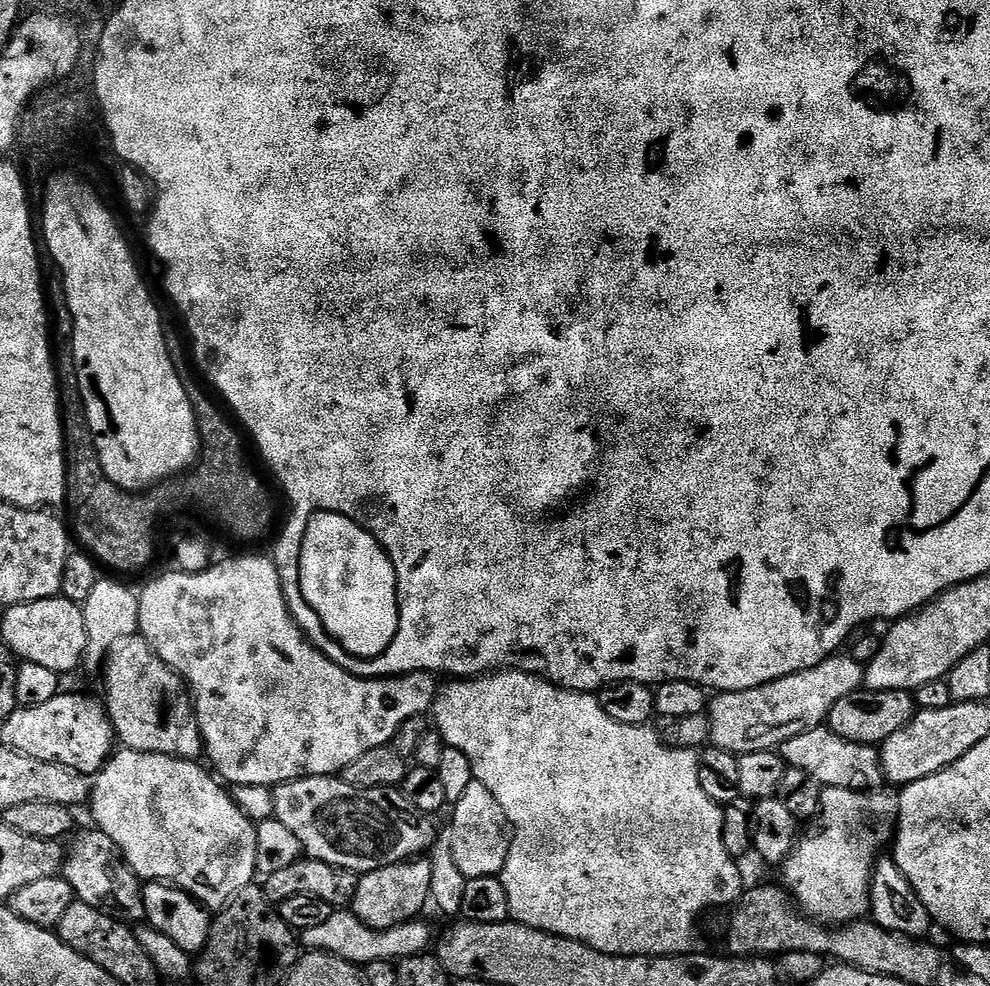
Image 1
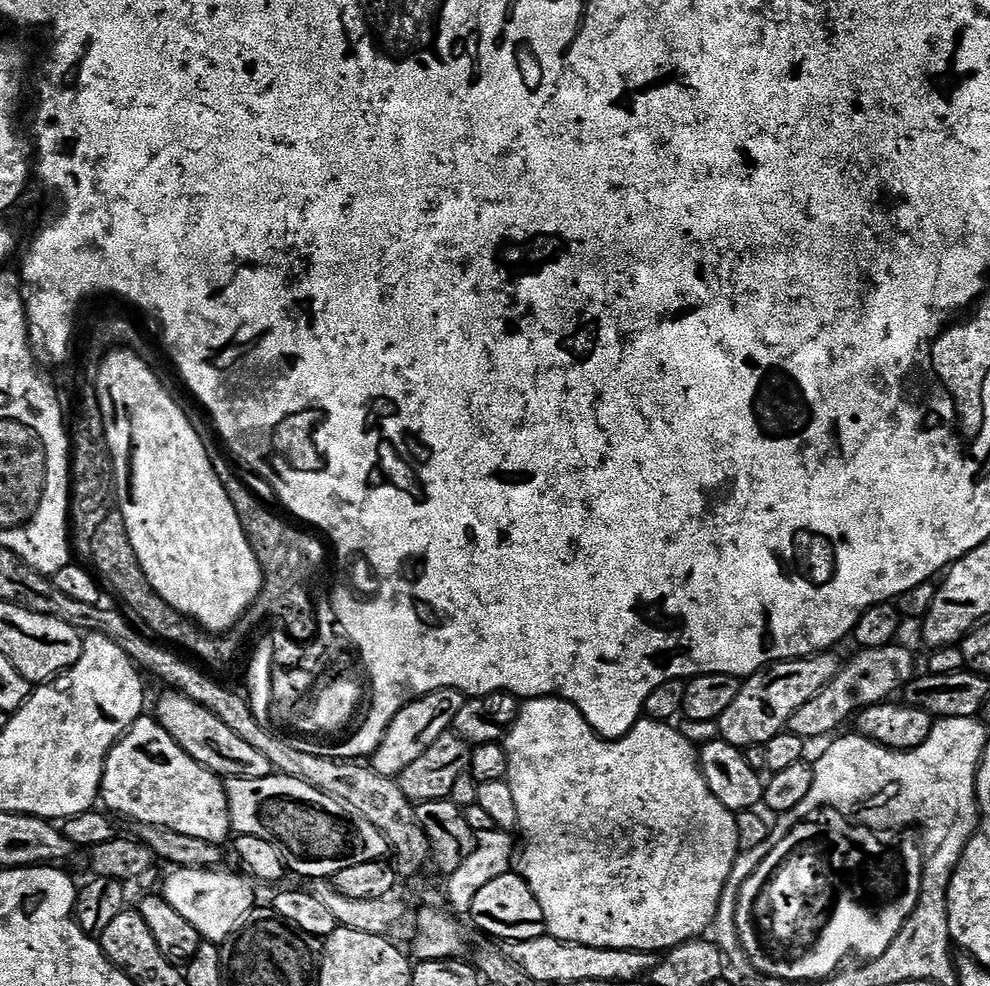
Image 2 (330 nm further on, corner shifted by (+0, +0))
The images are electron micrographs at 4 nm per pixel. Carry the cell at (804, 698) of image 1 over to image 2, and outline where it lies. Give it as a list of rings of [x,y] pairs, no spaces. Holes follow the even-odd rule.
[[[893,642],[881,648],[865,648],[857,651],[852,661],[845,663],[835,678],[794,718],[790,718],[787,731],[801,736],[806,742],[812,742],[819,736],[831,737],[835,728],[851,721],[861,708],[869,708],[871,704],[883,704],[889,698],[901,691],[917,675],[916,660],[908,648],[903,648],[900,642]]]

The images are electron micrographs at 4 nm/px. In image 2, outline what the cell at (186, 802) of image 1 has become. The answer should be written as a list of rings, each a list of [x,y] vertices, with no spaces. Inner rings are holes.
[[[220,866],[176,868],[169,871],[172,873],[162,889],[164,900],[170,902],[170,906],[174,906],[174,910],[178,910],[178,914],[182,914],[182,918],[186,918],[190,926],[194,926],[194,930],[198,930],[201,941],[208,941],[217,946],[232,939],[237,929],[249,919],[247,916],[256,904],[256,892],[252,889],[253,881],[239,871],[223,872],[224,870]]]

